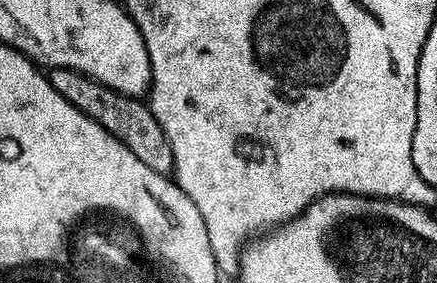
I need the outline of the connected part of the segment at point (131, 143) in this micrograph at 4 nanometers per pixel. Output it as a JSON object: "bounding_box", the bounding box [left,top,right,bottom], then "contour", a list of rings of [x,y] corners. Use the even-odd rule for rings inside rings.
{"bounding_box":[47,69,174,175],"contour":[[[48,69],[47,75],[54,91],[58,91],[58,95],[62,95],[62,99],[66,99],[66,103],[78,107],[78,111],[82,111],[82,115],[94,119],[94,123],[98,123],[103,129],[110,131],[110,135],[114,135],[114,139],[118,139],[123,145],[130,147],[130,151],[134,151],[134,155],[138,155],[138,159],[142,159],[142,163],[146,163],[146,167],[150,167],[150,171],[158,171],[165,175],[173,172],[174,151],[170,151],[170,139],[166,139],[166,131],[162,131],[158,119],[154,119],[152,109],[141,98],[122,95],[118,91],[98,83],[93,77],[82,75],[82,71]]]}

